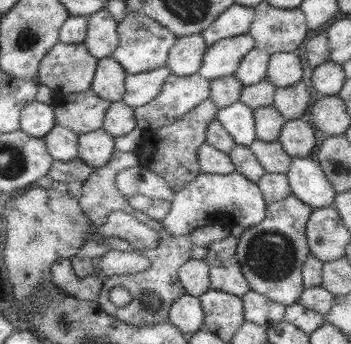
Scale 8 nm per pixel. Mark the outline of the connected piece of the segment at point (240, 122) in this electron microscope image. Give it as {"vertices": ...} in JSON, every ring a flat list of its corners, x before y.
{"vertices":[[242,100,219,110,218,120,234,136,236,144,250,147,258,139,254,110]]}

